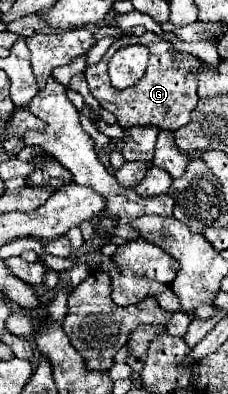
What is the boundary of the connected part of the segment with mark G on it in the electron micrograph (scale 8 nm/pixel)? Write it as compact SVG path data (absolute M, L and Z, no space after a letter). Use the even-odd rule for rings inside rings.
M144 32L142 36L122 36L122 38L114 40L114 44L118 44L118 46L110 46L98 64L90 64L84 70L88 88L90 88L92 96L102 104L102 108L112 112L116 116L118 124L124 128L132 128L136 124L156 124L166 130L178 130L178 128L186 126L190 122L190 112L198 104L196 86L198 86L198 74L204 70L202 60L198 56L174 50L172 46L168 46L168 42L164 42L154 32ZM130 44L148 46L150 62L148 62L144 78L140 78L136 82L136 86L130 86L128 90L116 90L116 88L112 88L110 78L106 74L106 64L108 64L108 58L118 48Z

